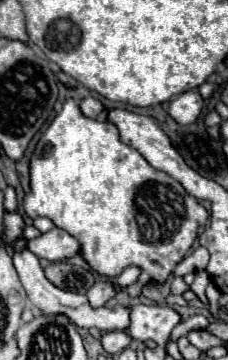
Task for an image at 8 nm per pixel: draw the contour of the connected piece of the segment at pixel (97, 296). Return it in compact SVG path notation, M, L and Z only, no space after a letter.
M96 283L96 285L92 285L92 287L88 289L86 297L88 297L90 307L104 307L106 301L108 301L110 297L114 297L114 293L116 293L116 289L114 289L112 283Z

